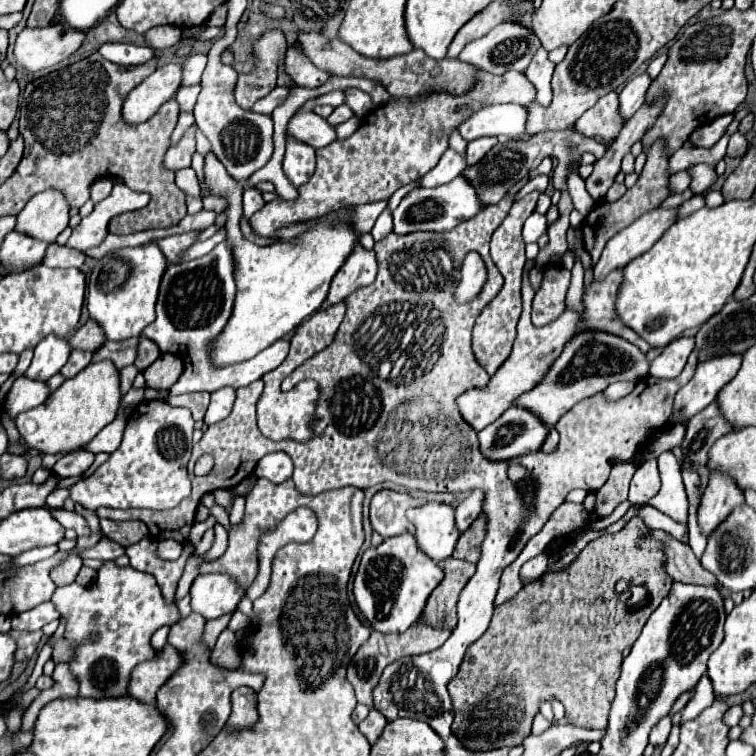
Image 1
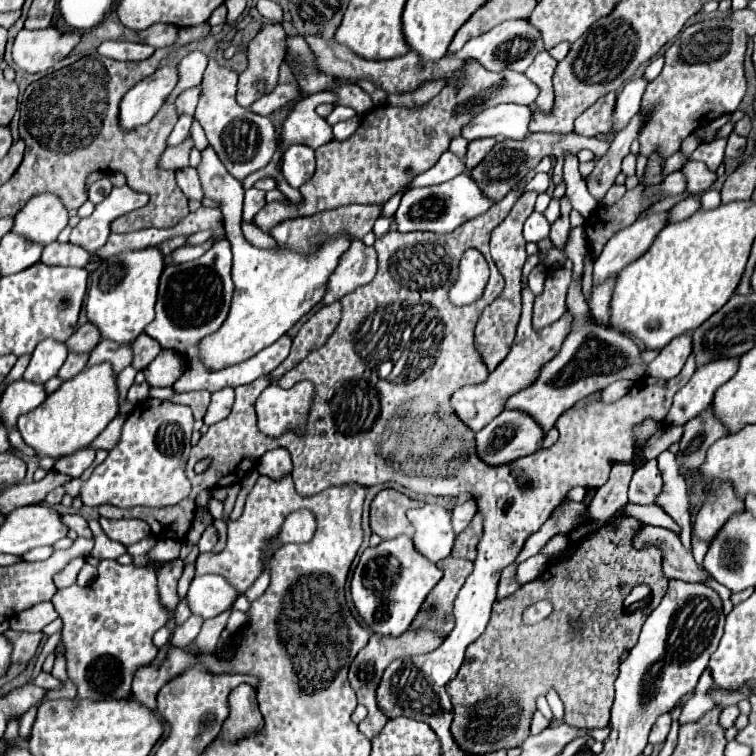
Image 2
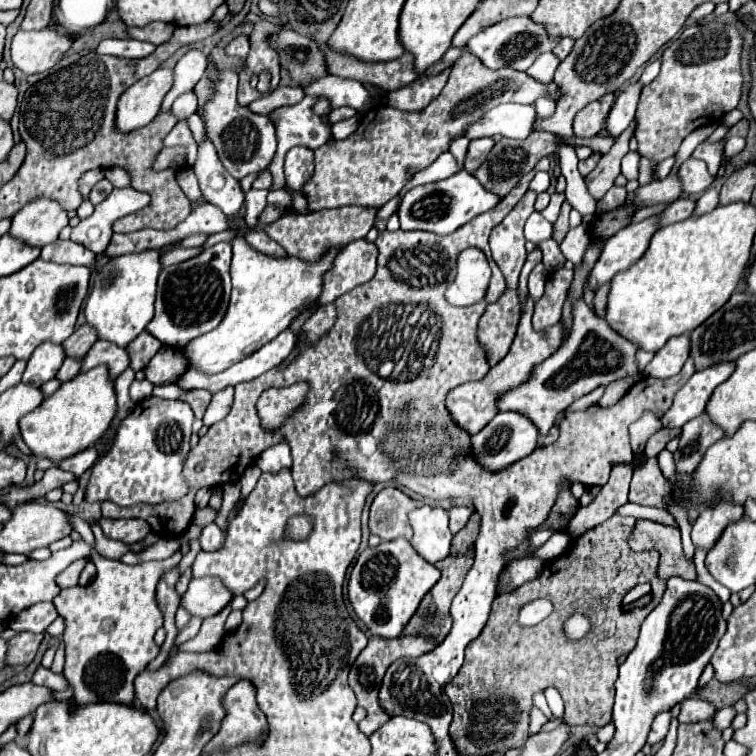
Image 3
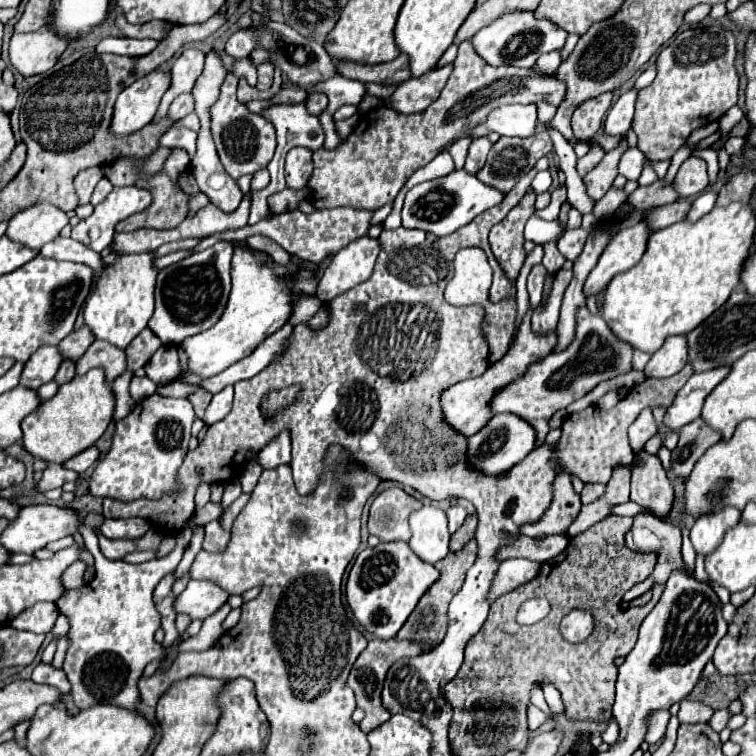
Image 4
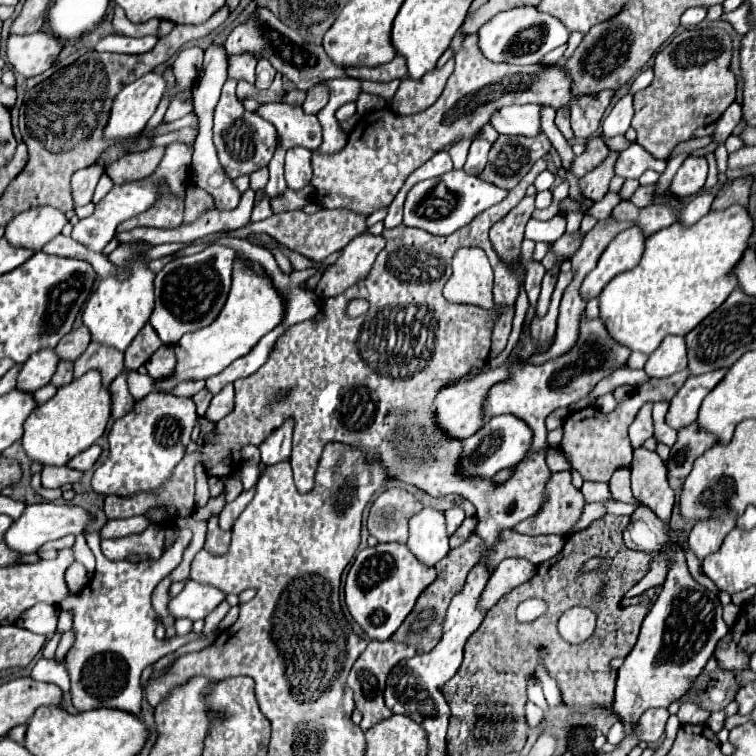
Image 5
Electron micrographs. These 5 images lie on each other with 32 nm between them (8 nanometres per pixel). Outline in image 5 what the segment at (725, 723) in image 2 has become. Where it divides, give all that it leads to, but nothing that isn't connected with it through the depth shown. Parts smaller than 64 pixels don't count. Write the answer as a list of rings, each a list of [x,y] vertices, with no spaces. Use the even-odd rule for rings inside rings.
[[[724,711],[713,712],[706,721],[706,725],[715,733],[718,733],[720,730],[722,730],[725,720],[726,715]]]

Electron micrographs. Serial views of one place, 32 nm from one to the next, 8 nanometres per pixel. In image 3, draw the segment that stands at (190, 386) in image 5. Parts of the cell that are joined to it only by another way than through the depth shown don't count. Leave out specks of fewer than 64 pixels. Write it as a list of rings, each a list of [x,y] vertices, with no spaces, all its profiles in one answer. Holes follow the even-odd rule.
[[[172,383],[164,386],[155,386],[152,394],[164,399],[178,399],[186,392],[186,390],[180,388],[176,383]]]

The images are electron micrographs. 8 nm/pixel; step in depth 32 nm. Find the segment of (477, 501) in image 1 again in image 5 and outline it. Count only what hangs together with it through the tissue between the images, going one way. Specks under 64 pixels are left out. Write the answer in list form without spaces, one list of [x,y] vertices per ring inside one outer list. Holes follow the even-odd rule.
[[[454,506],[454,508],[446,510],[444,516],[446,516],[446,532],[448,532],[448,536],[452,536],[460,528],[460,524],[464,520],[464,510],[460,506]]]

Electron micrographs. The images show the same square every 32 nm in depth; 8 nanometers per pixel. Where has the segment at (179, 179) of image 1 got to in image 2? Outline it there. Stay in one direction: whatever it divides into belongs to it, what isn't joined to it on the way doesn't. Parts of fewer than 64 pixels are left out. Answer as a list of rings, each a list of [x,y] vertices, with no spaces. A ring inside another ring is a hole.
[[[182,168],[176,172],[176,182],[180,186],[180,190],[188,196],[188,200],[202,200],[202,188],[196,176],[194,168]]]

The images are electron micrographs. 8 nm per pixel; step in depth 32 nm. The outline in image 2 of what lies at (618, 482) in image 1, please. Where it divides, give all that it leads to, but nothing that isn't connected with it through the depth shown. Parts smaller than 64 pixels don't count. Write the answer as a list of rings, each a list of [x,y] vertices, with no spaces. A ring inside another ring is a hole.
[[[614,464],[610,472],[610,484],[606,482],[596,490],[590,506],[580,514],[580,520],[603,523],[611,518],[616,510],[628,504],[628,489],[634,466],[632,464]]]

